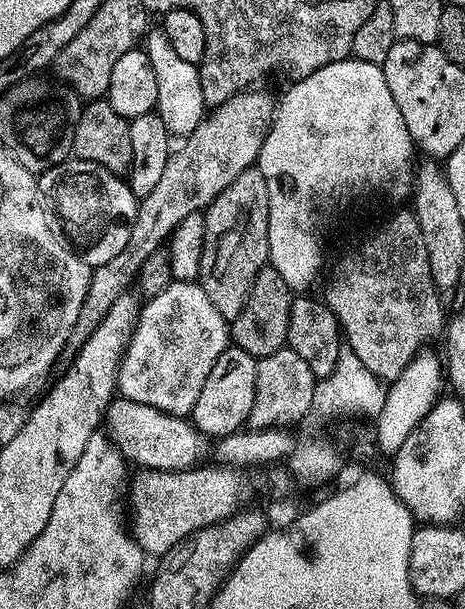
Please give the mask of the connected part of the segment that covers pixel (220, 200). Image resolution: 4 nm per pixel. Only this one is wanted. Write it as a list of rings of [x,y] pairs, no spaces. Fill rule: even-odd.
[[[255,168],[242,172],[242,176],[238,176],[238,180],[226,187],[203,211],[203,216],[206,236],[198,284],[220,315],[231,320],[242,312],[250,288],[254,288],[254,276],[269,265],[266,176]]]

